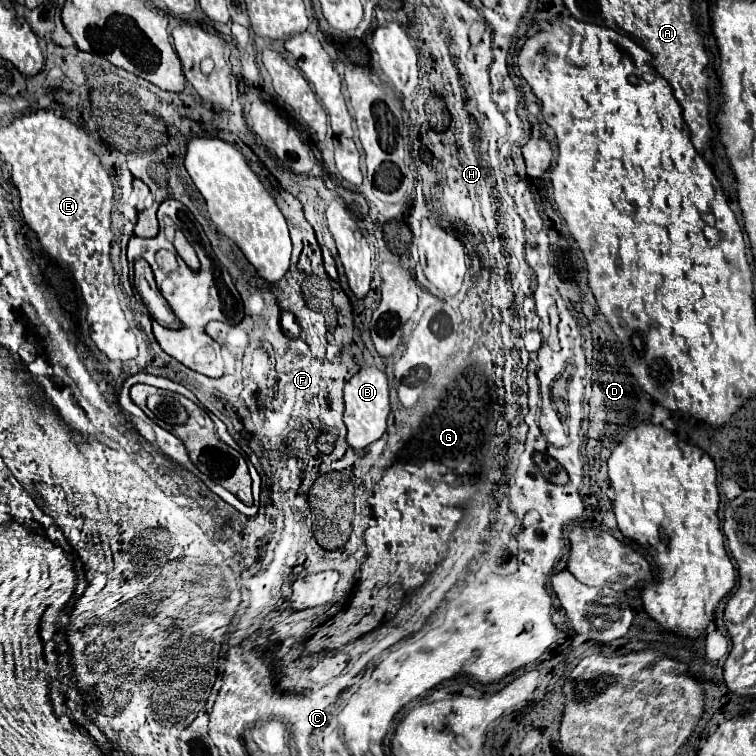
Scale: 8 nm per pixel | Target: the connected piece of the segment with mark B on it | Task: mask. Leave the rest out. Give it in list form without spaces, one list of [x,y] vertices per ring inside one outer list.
[[[364,366],[360,368],[344,386],[344,424],[348,428],[348,444],[354,450],[362,450],[368,444],[376,442],[382,438],[382,434],[386,432],[386,418],[390,414],[390,400],[388,400],[388,378],[382,370],[378,370],[376,366]]]

